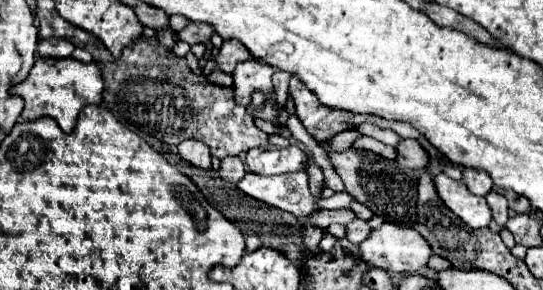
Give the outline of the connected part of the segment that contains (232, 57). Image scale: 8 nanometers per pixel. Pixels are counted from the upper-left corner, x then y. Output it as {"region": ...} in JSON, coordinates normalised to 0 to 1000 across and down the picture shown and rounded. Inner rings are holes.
{"region":[[[413,138],[409,159],[405,159],[405,172],[401,172],[401,186],[398,186],[401,234],[413,255],[427,255],[431,228],[438,214],[449,214],[449,207],[460,207],[460,179],[438,138]]]}

